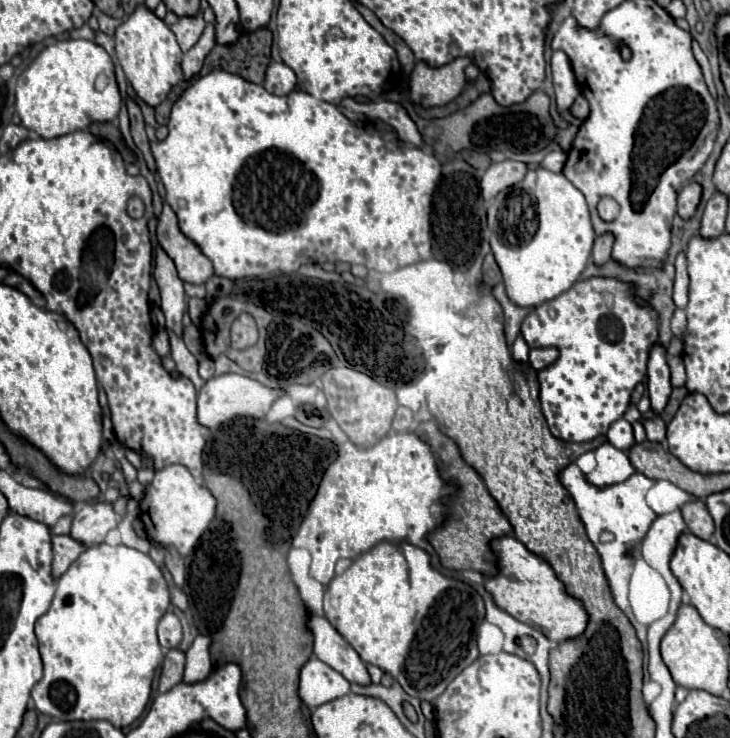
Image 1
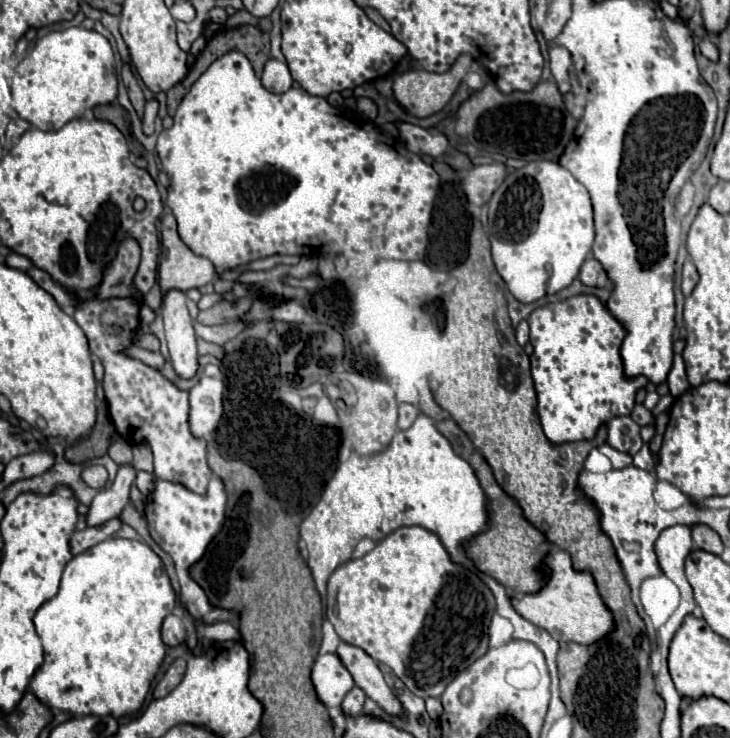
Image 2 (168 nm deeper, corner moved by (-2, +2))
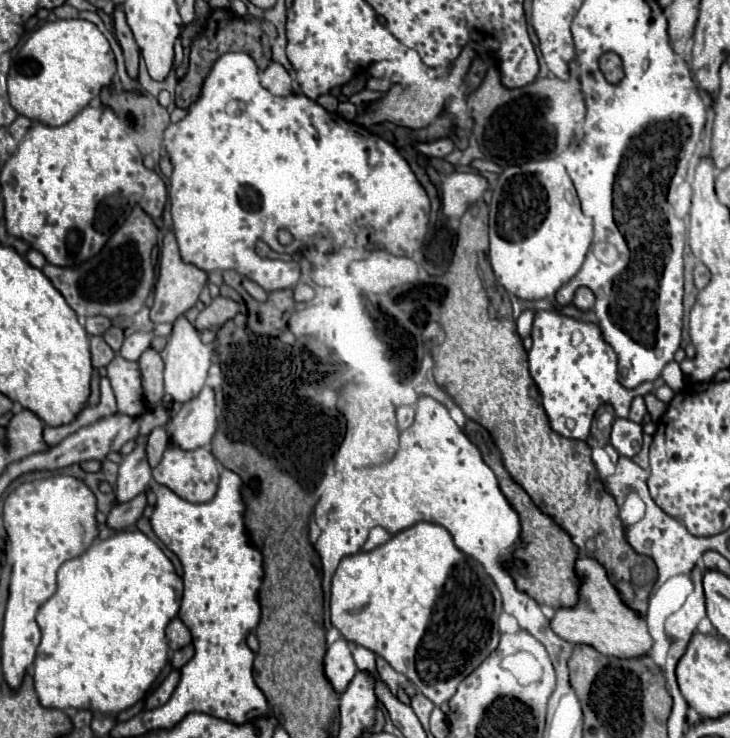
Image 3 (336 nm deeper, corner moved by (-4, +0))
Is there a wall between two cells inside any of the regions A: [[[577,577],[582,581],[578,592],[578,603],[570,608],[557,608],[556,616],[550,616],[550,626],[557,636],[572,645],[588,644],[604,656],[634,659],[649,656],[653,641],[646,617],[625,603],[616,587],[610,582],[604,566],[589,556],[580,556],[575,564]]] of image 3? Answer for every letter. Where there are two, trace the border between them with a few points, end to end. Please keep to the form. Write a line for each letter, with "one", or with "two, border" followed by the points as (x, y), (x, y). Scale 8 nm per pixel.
A: one

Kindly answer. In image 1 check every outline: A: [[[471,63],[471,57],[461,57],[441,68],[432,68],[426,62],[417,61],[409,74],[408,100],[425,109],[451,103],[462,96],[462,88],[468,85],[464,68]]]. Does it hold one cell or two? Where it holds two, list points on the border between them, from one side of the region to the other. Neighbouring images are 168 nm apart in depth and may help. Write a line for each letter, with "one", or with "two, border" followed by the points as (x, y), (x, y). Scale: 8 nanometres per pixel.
A: one

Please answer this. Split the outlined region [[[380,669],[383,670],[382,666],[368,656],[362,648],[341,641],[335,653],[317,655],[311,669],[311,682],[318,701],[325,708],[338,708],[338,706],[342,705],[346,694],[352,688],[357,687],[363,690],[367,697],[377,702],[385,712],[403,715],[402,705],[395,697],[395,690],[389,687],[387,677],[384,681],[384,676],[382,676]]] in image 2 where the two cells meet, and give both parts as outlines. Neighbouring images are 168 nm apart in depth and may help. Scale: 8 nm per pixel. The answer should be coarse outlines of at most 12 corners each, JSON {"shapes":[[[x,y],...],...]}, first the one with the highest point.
{"shapes":[[[343,641],[335,653],[355,687],[385,712],[403,715],[383,668],[362,648]],[[336,653],[317,655],[311,682],[325,708],[355,688]]]}

